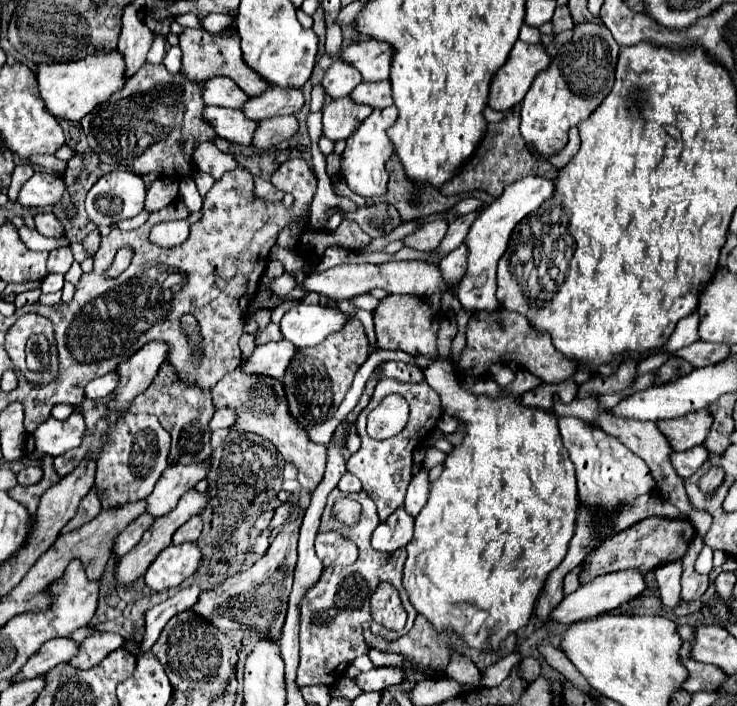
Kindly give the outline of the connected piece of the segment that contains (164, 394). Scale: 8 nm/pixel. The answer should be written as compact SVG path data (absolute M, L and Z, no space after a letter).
M165 362L157 374L157 378L151 382L151 386L139 394L131 408L127 413L132 414L155 414L159 418L159 422L163 424L165 430L169 430L171 434L171 454L169 454L169 462L181 462L181 464L191 464L191 462L201 462L205 458L209 458L211 444L211 432L207 428L207 422L213 416L213 404L211 404L211 394L203 392L195 386L185 386L177 382L177 374L175 370Z

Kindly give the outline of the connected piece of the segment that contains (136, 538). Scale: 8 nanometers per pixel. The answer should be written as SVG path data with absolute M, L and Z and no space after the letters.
M143 514L143 516L139 516L137 520L133 520L133 524L129 524L119 536L117 536L117 542L115 542L115 554L119 554L119 556L123 556L123 554L127 554L133 546L137 546L137 542L141 542L141 538L143 538L143 534L145 534L145 530L149 530L149 526L155 522L155 518L149 514Z

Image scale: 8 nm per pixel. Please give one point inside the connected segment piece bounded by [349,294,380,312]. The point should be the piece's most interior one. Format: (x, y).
(367, 302)

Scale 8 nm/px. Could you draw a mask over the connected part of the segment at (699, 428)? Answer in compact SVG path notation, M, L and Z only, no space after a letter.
M699 410L681 418L657 422L661 432L671 442L673 450L689 450L703 444L709 434L709 424L713 424L713 416L709 414L709 410Z

